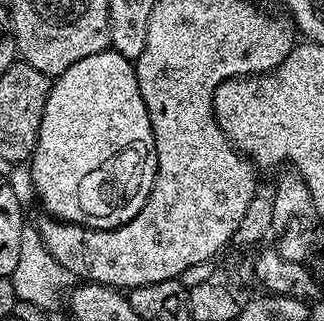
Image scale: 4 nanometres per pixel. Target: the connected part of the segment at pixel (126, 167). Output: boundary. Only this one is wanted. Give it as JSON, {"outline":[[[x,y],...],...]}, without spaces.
{"outline":[[[110,48],[95,56],[87,56],[87,60],[79,60],[79,64],[71,64],[67,72],[56,75],[52,79],[47,108],[43,108],[43,124],[39,124],[39,140],[27,169],[33,177],[33,190],[45,204],[45,212],[52,217],[69,222],[73,226],[85,226],[88,230],[115,230],[130,222],[143,208],[143,204],[153,191],[153,181],[157,175],[157,153],[153,147],[151,120],[147,116],[147,104],[143,104],[143,96],[139,92],[136,65],[130,59],[124,58],[116,50]]]}

